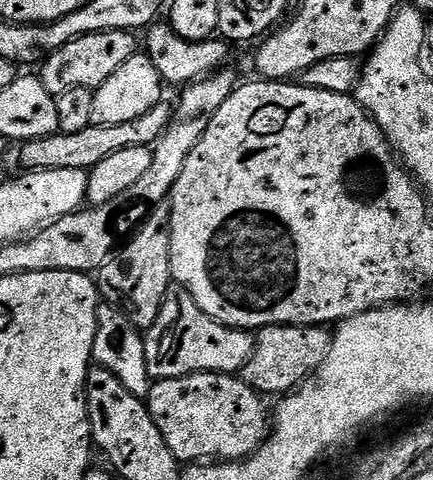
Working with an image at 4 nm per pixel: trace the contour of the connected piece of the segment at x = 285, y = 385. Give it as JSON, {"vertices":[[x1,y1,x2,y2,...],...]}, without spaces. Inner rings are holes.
{"vertices":[[264,326,255,334,253,356,243,366,242,380,260,395,286,396,319,369,330,347,331,334,321,326]]}

